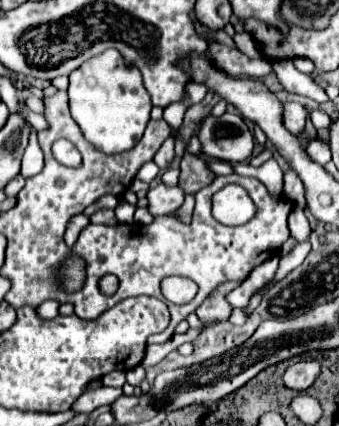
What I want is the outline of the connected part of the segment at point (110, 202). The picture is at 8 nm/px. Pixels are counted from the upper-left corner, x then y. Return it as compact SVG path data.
M111 194L104 195L96 202L88 206L83 213L87 216L91 216L99 210L100 208L115 209L118 204L118 198L116 196L111 196Z

